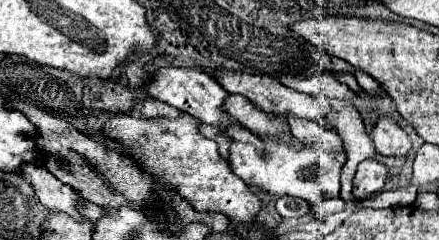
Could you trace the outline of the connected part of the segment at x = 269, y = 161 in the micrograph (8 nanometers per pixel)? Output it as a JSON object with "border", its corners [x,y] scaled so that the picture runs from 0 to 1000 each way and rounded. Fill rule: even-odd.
{"border":[[[590,567],[604,600],[599,650],[572,617],[572,600],[526,592],[522,608],[522,692],[531,725],[540,725],[563,775],[585,775],[617,817],[667,817],[686,825],[699,850],[727,850],[745,825],[772,817],[772,717],[786,683],[786,625],[736,642],[713,608],[699,608],[681,575],[663,575],[663,592],[636,592],[631,567]]]}

